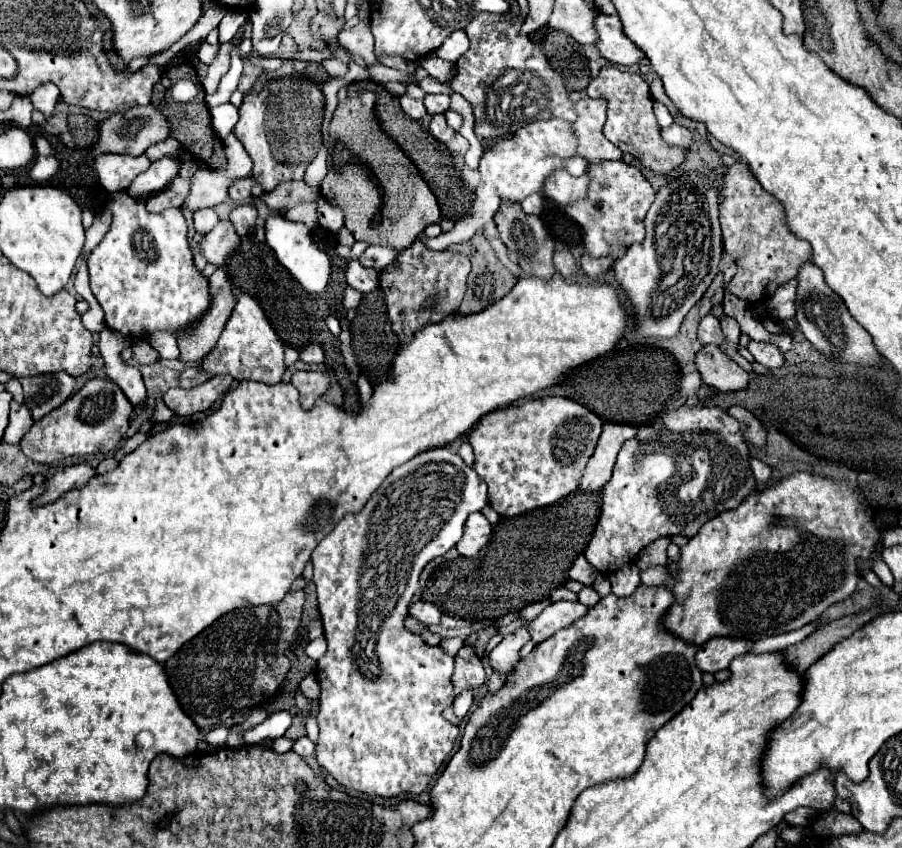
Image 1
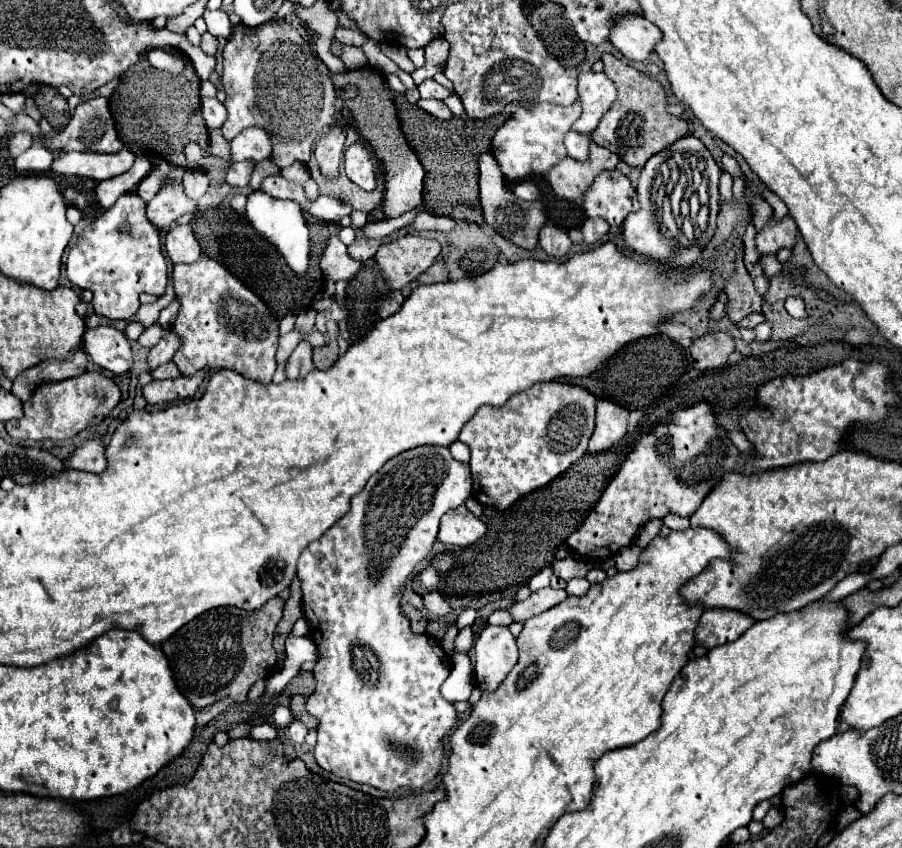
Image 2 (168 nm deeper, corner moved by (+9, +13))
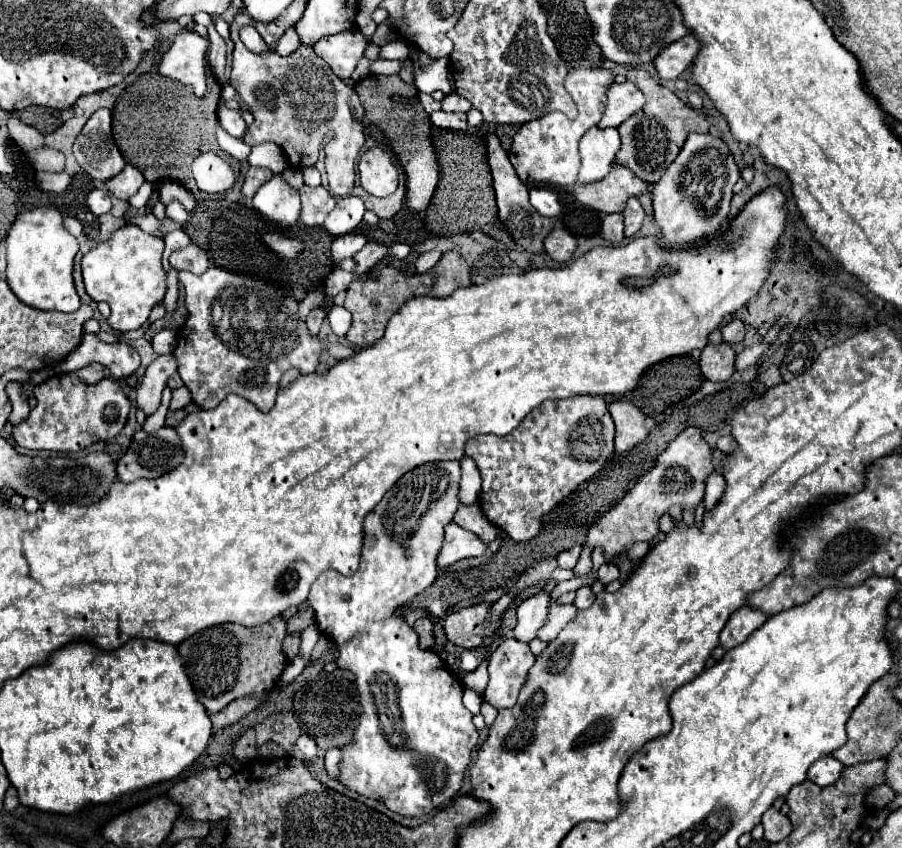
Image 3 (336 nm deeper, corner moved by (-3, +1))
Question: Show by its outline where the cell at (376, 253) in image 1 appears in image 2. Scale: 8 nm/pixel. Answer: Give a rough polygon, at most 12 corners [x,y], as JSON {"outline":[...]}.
{"outline":[[539,103],[519,109],[493,137],[511,181],[545,175],[565,153],[581,115]]}

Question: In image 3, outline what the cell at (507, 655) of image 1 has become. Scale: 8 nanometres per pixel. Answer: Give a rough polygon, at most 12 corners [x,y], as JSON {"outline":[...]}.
{"outline":[[503,639],[489,657],[483,699],[513,707],[535,657],[527,643]]}

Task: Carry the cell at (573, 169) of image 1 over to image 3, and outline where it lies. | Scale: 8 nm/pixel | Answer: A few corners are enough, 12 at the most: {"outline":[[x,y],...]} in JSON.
{"outline":[[589,129],[579,141],[579,183],[603,179],[621,147],[617,129]]}

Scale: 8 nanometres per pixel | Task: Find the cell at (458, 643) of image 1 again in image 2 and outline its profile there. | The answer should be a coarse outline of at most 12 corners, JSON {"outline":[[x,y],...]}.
{"outline":[[463,609],[457,617],[457,627],[473,625],[477,609]]}

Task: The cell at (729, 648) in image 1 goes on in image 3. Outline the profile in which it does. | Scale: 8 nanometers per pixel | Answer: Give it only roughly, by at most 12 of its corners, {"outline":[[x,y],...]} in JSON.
{"outline":[[747,605],[729,617],[719,635],[725,651],[747,641],[765,613]]}

